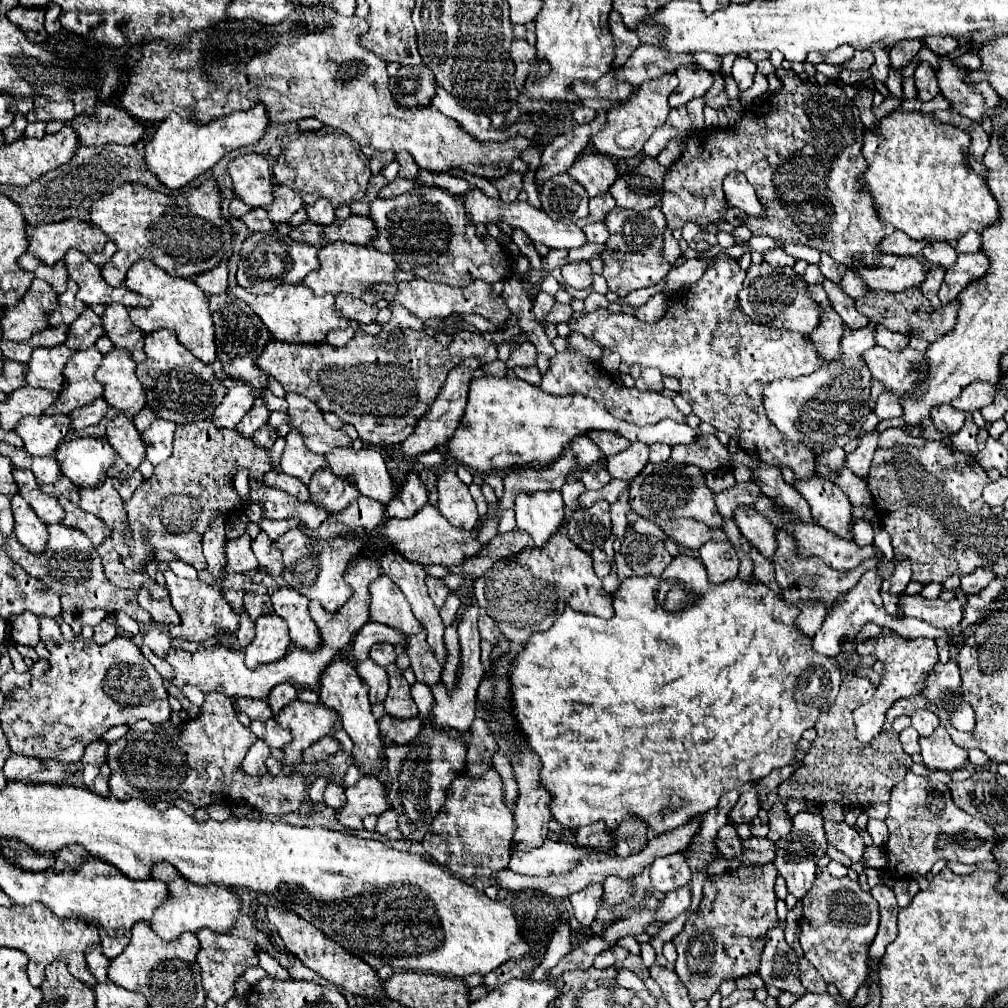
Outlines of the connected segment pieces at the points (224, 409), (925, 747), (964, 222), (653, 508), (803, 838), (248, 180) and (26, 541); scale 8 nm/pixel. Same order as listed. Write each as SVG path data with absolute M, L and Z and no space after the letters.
M226 378L222 382L226 386L226 396L220 402L220 406L216 408L216 412L212 414L212 422L218 428L228 428L234 430L236 424L244 418L244 414L252 408L254 398L250 396L250 384L248 382L240 382L234 378Z
M938 726L932 736L920 738L920 748L922 748L920 754L924 758L924 766L930 770L952 772L968 762L968 752L958 748L948 736L946 728L942 726Z
M898 108L888 116L880 118L874 130L864 132L862 156L868 162L868 168L860 176L862 188L872 196L878 218L884 224L892 224L896 230L906 232L914 240L932 238L932 240L944 240L944 242L958 240L968 230L980 232L984 226L996 222L998 204L996 200L992 200L986 180L970 168L964 154L968 146L970 146L970 136L966 132L938 120L932 114L922 114L916 110L906 112Z
M672 458L660 464L648 464L636 480L630 484L630 506L632 510L648 520L676 520L694 518L710 528L722 528L722 514L716 508L714 492L706 486L706 472L694 464L678 464Z
M798 812L794 816L792 832L788 836L784 836L784 840L776 842L776 856L774 856L774 866L776 866L778 874L786 880L790 894L800 898L812 886L816 864L826 854L826 848L828 848L828 844L824 840L822 816L816 816L810 812Z
M242 154L230 160L228 174L232 178L234 196L246 206L266 208L272 204L272 162L262 154Z
M12 496L12 514L14 514L14 538L28 548L32 554L42 554L48 542L48 530L44 522L28 508L20 496Z

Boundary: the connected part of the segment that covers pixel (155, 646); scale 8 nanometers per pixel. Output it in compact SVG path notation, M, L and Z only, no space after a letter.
M156 626L146 630L146 634L142 636L142 642L144 642L156 656L160 656L160 658L164 658L166 652L168 652L168 648L170 648L170 636L168 636L168 632L162 630L162 628L156 628Z

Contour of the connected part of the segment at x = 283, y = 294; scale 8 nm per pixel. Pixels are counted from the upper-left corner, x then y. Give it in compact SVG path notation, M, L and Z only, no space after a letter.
M280 284L280 286L276 286L276 290L272 294L264 294L264 296L250 294L240 286L234 286L234 288L230 286L228 291L238 298L242 298L260 316L260 320L268 328L270 336L278 342L320 344L320 342L324 342L324 338L330 330L348 328L348 324L350 324L348 320L334 314L334 308L332 308L334 296L316 296L310 288L306 288L302 284L296 284L296 286Z

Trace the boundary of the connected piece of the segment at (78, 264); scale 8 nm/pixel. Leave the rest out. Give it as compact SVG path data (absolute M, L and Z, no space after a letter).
M68 250L68 254L64 256L66 268L68 268L68 276L70 280L74 280L78 284L78 292L76 298L80 302L84 302L86 306L92 304L122 304L126 308L134 308L134 306L144 306L150 304L148 298L144 296L136 296L136 292L124 288L124 286L108 286L104 282L104 278L100 276L100 268L96 264L92 264L88 260L88 256L84 256L82 252L76 250Z

